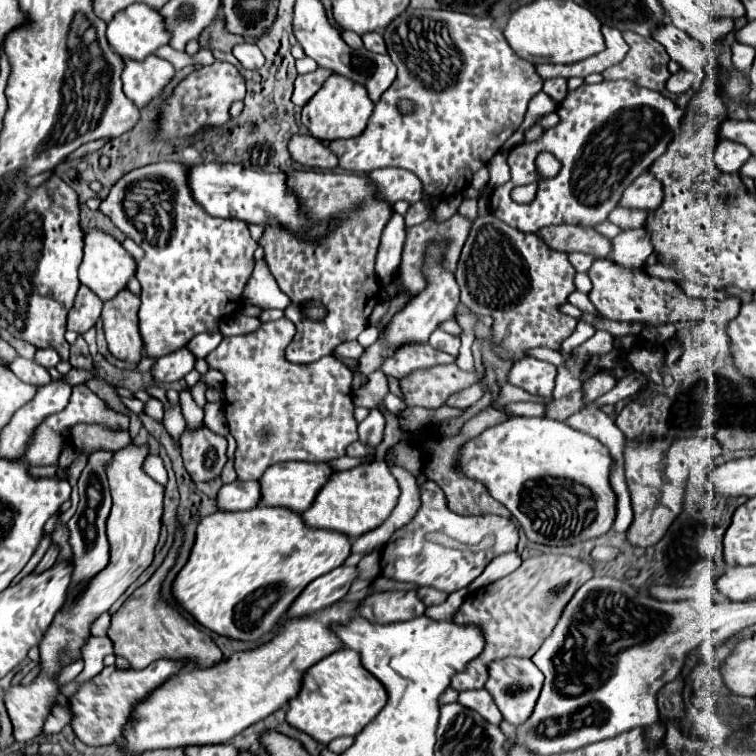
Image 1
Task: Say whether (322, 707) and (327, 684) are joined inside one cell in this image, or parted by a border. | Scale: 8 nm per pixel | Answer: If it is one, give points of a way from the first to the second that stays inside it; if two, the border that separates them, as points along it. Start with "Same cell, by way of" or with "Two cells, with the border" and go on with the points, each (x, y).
Same cell, by way of (330, 702)

